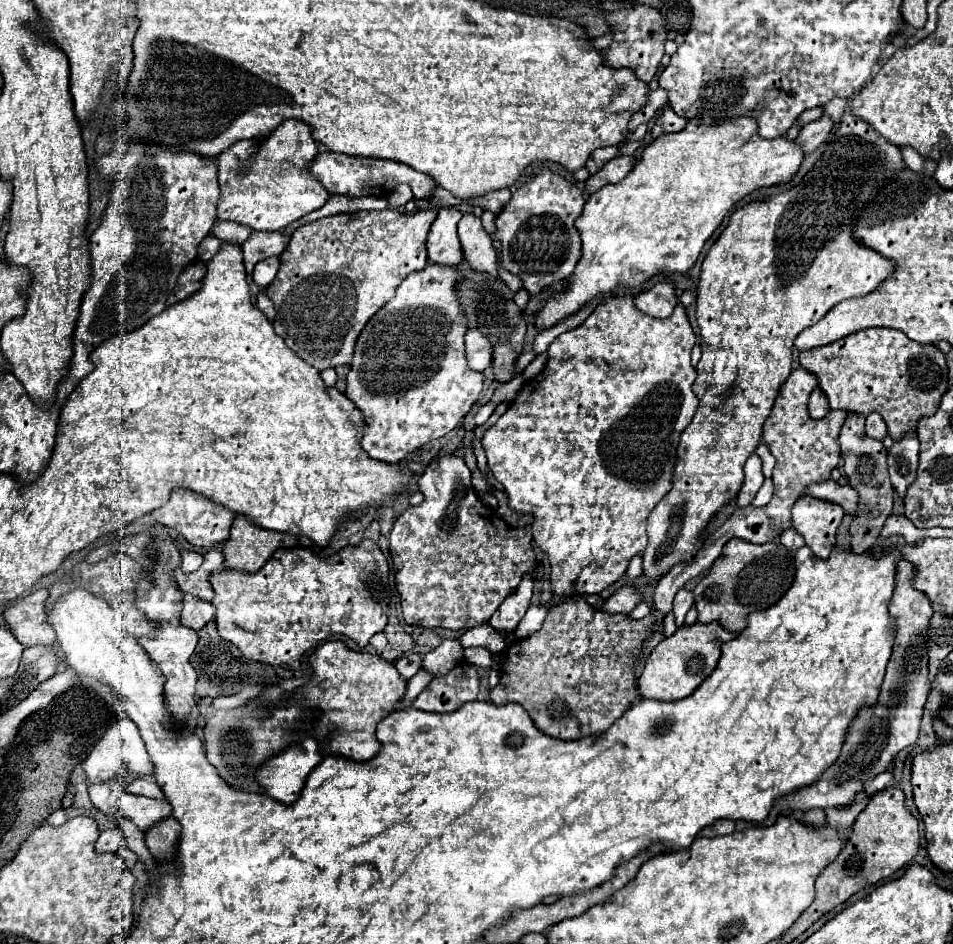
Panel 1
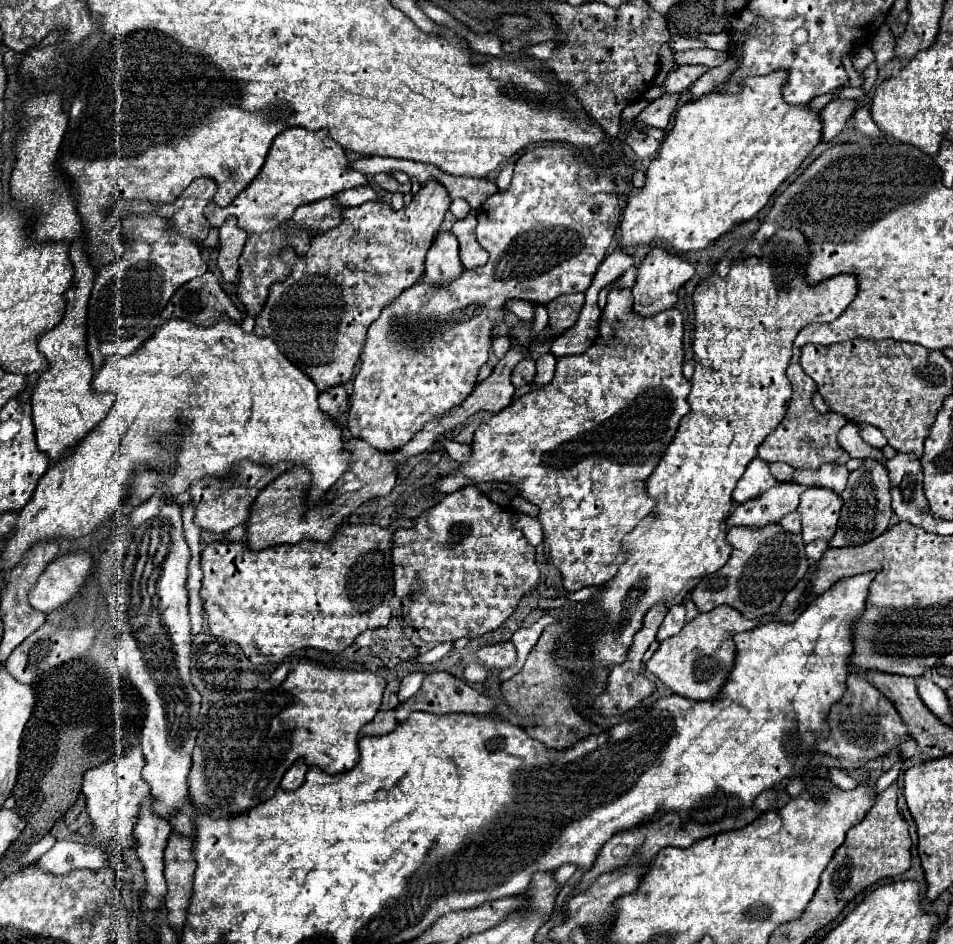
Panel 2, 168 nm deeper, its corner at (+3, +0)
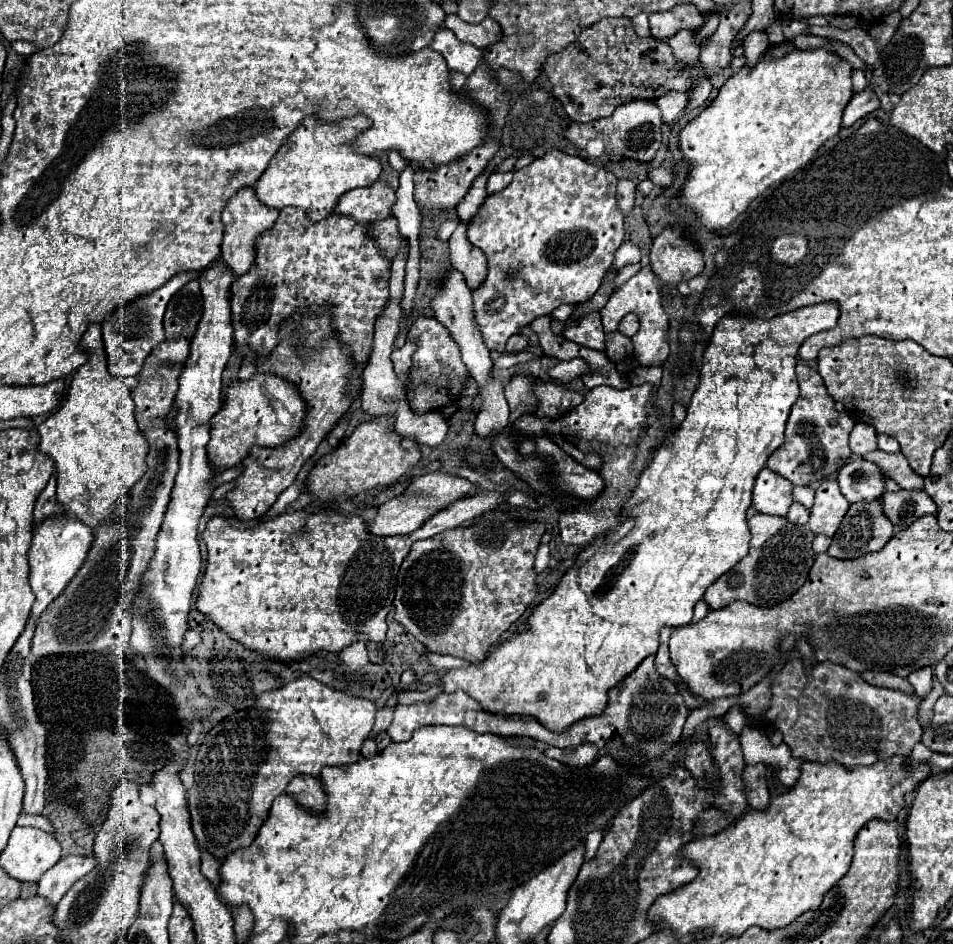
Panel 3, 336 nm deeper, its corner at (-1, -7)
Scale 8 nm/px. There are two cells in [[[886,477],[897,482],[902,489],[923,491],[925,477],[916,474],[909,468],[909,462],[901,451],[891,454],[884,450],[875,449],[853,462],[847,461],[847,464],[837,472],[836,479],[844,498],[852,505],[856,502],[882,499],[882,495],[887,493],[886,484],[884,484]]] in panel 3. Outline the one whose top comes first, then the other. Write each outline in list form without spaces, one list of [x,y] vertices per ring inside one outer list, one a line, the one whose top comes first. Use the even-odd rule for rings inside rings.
[[[875,449],[864,454],[864,458],[877,464],[882,469],[882,473],[897,482],[902,489],[923,491],[925,477],[916,474],[909,468],[909,462],[901,451],[891,454],[884,450]]]
[[[864,457],[853,462],[847,461],[847,464],[837,472],[836,479],[844,498],[850,502],[850,505],[856,502],[882,499],[882,495],[887,493],[886,484],[884,484],[886,482],[885,473],[882,473],[882,469],[877,464],[865,460]]]

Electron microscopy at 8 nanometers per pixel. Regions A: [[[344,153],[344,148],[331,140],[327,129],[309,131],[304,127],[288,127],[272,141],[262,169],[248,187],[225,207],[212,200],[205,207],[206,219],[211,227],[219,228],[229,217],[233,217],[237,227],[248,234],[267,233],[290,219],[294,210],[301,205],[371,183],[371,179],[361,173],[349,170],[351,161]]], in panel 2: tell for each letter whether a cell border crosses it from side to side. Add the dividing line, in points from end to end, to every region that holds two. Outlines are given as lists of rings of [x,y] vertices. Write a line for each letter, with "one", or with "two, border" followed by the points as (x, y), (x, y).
A: one

